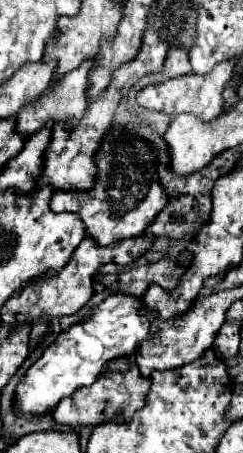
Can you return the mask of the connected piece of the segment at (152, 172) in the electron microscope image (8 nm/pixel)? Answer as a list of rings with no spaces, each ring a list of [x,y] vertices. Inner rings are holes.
[[[112,124],[108,134],[104,134],[100,152],[96,152],[98,176],[92,192],[54,192],[50,208],[58,212],[58,204],[66,204],[66,210],[78,212],[88,236],[100,246],[138,236],[168,202],[168,194],[156,174],[156,162],[154,148],[140,134]]]

